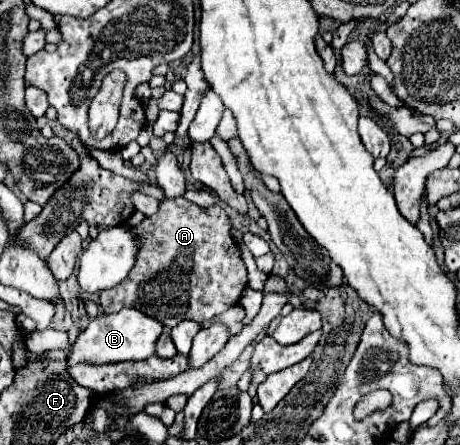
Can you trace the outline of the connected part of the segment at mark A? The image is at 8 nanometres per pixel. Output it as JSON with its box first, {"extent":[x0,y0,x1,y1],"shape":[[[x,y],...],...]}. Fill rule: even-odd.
{"extent":[100,198,248,328],"shape":[[[186,198],[162,200],[158,212],[148,216],[138,226],[146,226],[144,228],[146,244],[138,252],[138,258],[136,258],[134,268],[130,270],[130,276],[126,276],[126,280],[122,280],[122,284],[108,288],[106,292],[100,292],[100,306],[106,314],[120,312],[122,308],[136,308],[136,310],[142,310],[144,314],[160,320],[166,328],[172,328],[172,326],[180,324],[182,320],[196,320],[202,324],[202,322],[212,320],[214,316],[222,314],[224,310],[232,308],[238,302],[238,298],[248,282],[246,266],[244,266],[244,262],[240,258],[240,250],[230,234],[232,224],[230,224],[226,212],[218,204],[214,204],[212,208],[200,208],[192,202],[188,202]]]}

